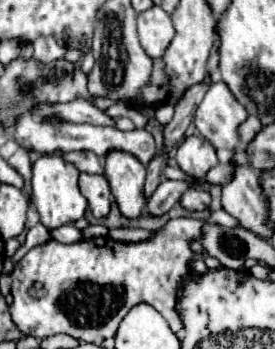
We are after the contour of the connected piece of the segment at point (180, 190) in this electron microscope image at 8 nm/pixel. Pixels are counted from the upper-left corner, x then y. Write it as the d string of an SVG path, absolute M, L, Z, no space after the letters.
M162 180L160 186L156 188L156 192L152 194L152 198L148 198L146 202L146 212L150 216L162 216L166 212L170 212L170 208L174 204L178 204L180 196L184 194L184 190L188 188L186 182L176 182L176 180Z

